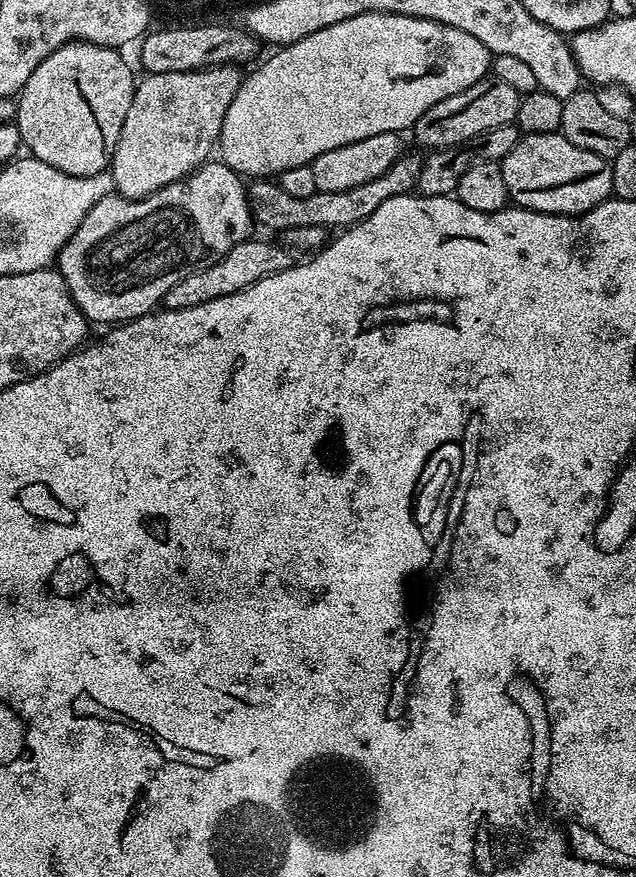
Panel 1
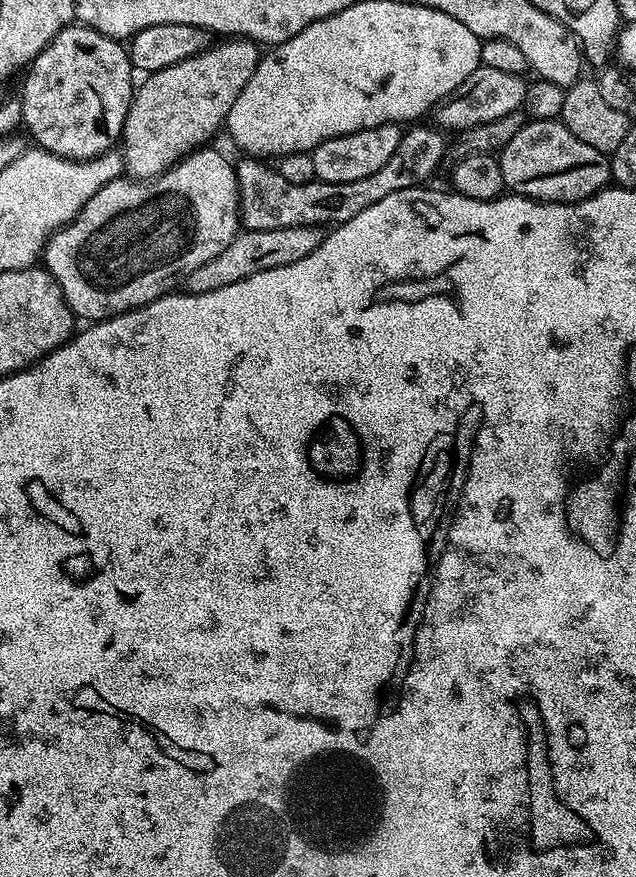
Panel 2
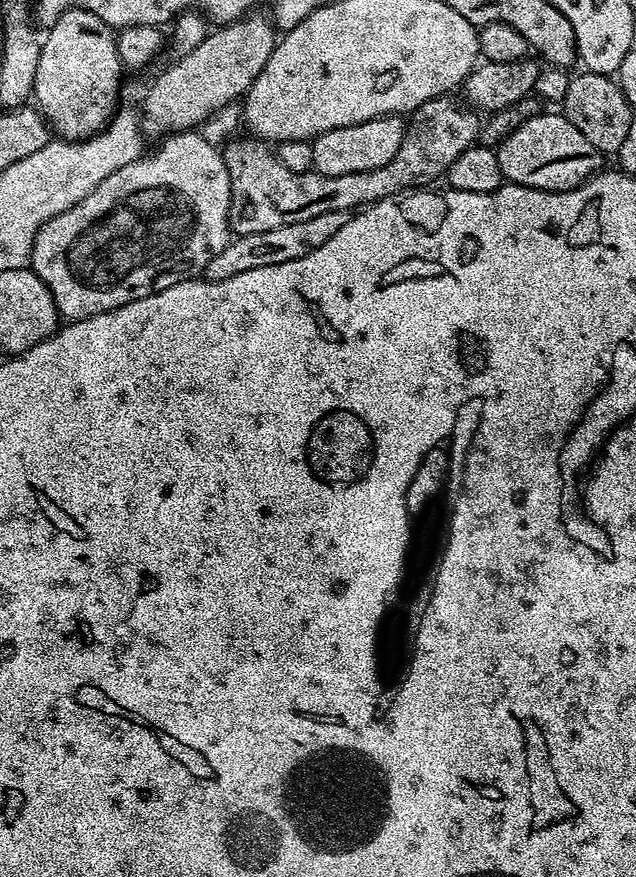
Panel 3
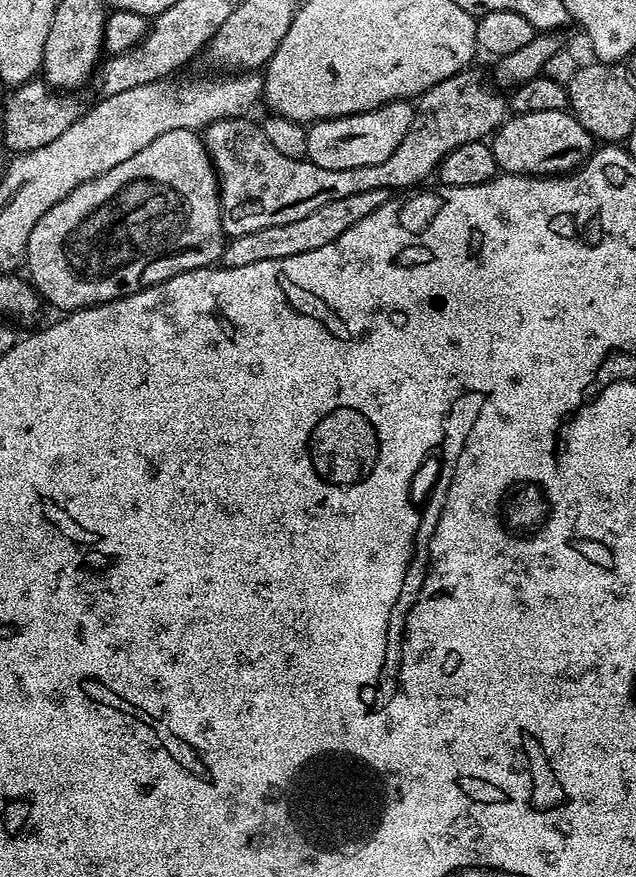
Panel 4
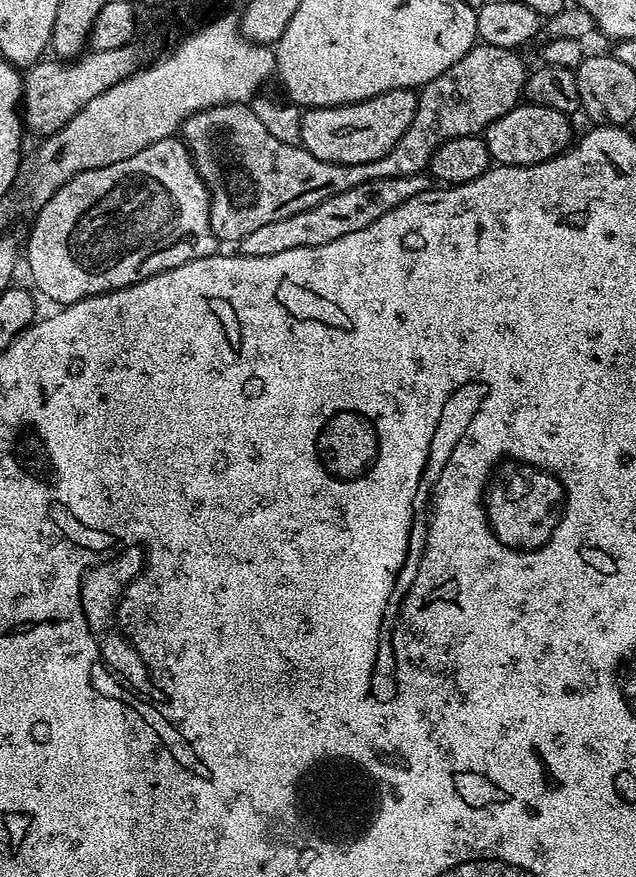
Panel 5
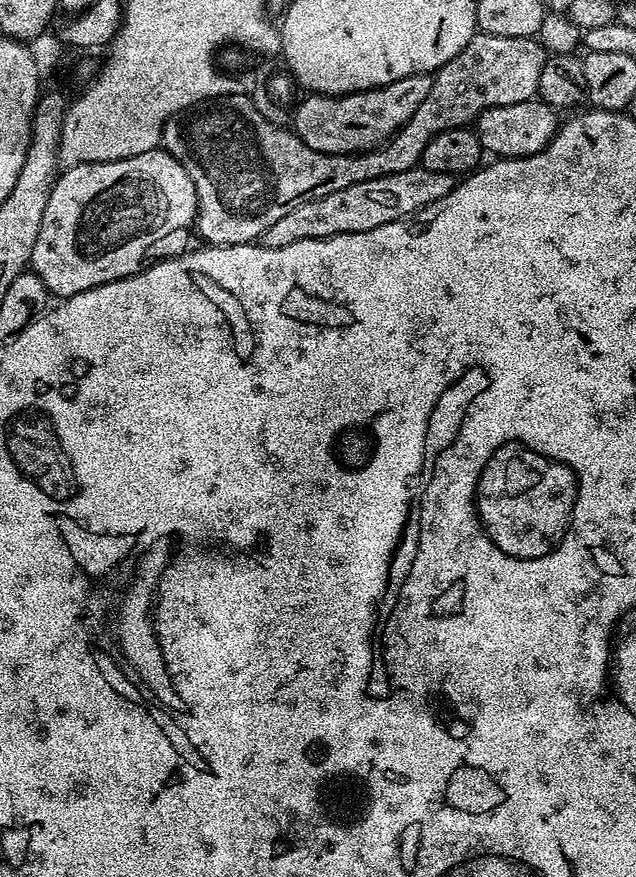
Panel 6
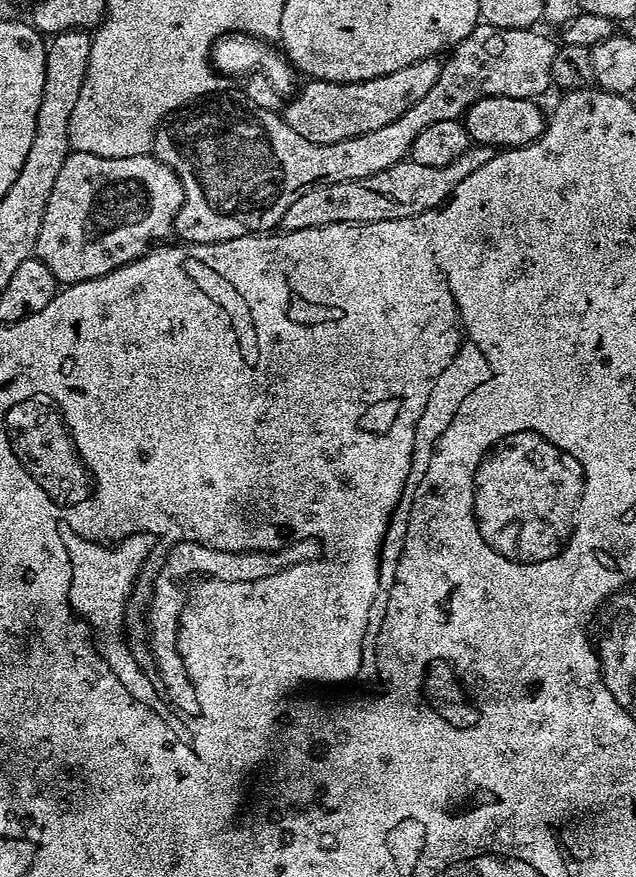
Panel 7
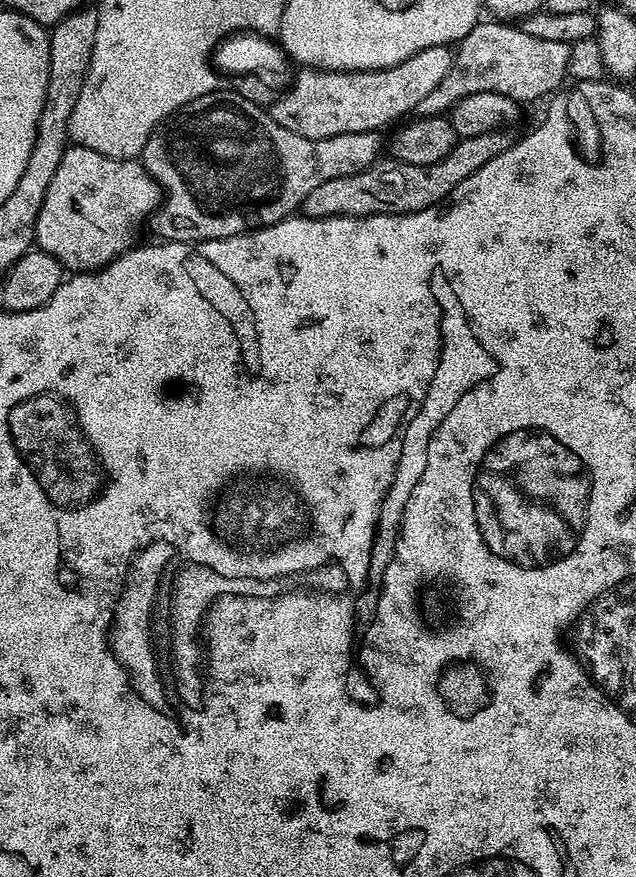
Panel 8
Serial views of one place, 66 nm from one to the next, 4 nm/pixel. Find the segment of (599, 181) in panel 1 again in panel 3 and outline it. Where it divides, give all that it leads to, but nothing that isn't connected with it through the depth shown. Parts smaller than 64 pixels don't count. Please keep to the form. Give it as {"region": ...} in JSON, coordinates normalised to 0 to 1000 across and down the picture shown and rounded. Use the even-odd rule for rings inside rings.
{"region":[[[855,125],[849,131],[832,135],[799,155],[780,169],[783,189],[789,189],[794,206],[814,212],[833,212],[840,217],[882,219],[918,210],[928,202],[945,195],[947,176],[890,133],[874,125]]]}

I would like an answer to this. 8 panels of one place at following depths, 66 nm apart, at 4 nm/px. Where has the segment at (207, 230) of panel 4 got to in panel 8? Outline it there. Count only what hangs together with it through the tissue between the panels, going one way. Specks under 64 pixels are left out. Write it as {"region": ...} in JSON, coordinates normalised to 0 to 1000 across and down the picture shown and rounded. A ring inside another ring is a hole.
{"region":[[[110,166],[91,185],[91,194],[72,216],[72,226],[60,239],[57,253],[55,282],[64,287],[91,294],[94,302],[108,311],[124,312],[140,308],[156,308],[184,292],[209,282],[211,274],[201,268],[212,260],[226,255],[226,250],[237,247],[255,231],[255,216],[248,206],[236,200],[219,181],[181,182],[178,178],[154,176],[124,166]]]}

